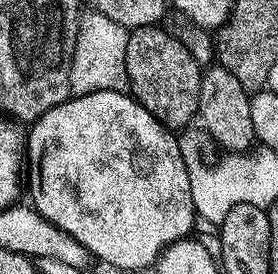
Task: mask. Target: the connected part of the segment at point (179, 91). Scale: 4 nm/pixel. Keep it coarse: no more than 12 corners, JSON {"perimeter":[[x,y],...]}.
{"perimeter":[[162,25],[130,31],[129,93],[172,132],[196,121],[201,64]]}

